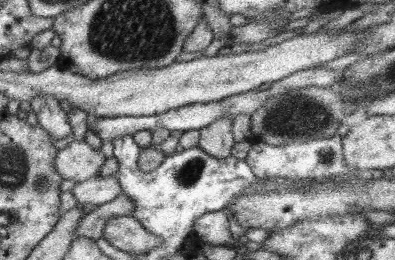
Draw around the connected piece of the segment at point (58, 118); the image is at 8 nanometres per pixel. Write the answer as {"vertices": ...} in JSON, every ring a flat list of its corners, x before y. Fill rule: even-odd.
{"vertices":[[37,97,30,102,32,110,37,116,38,125,49,133,54,140,61,140,69,137,72,127,69,125,68,113,61,109,59,102,53,97]]}

